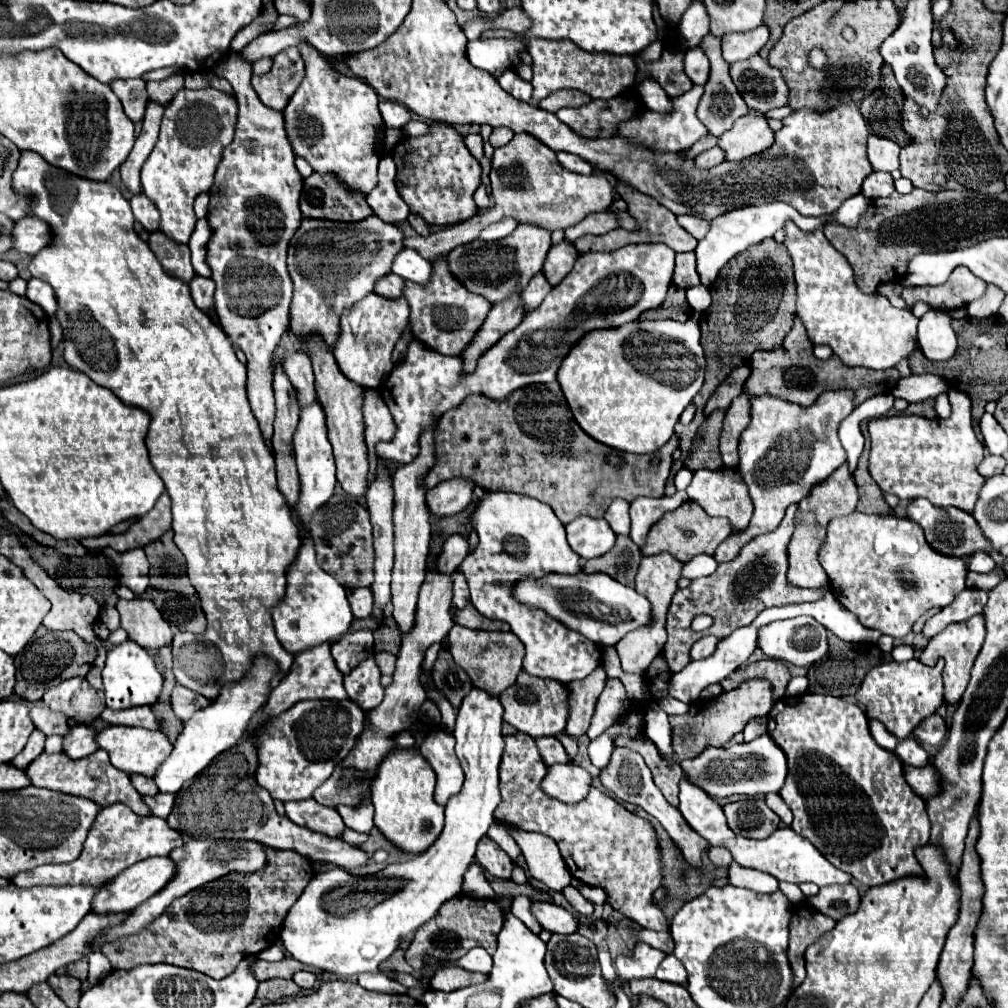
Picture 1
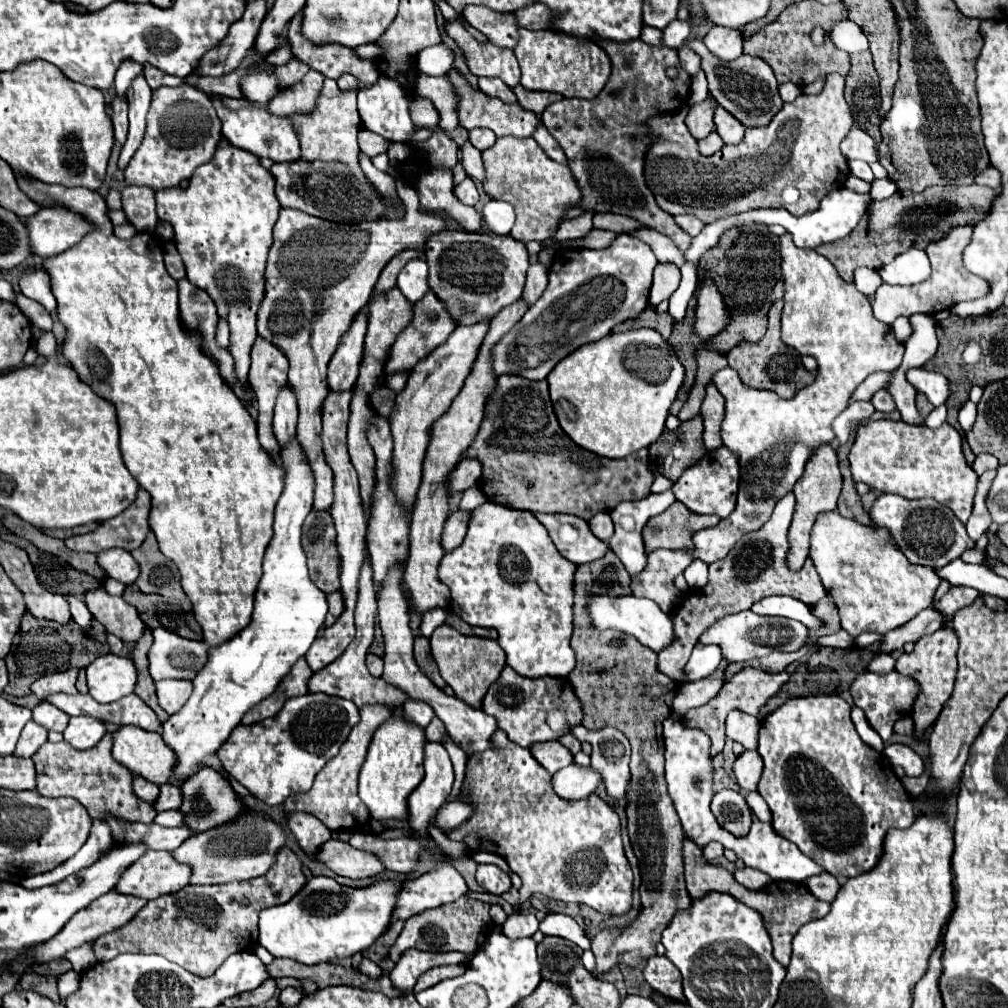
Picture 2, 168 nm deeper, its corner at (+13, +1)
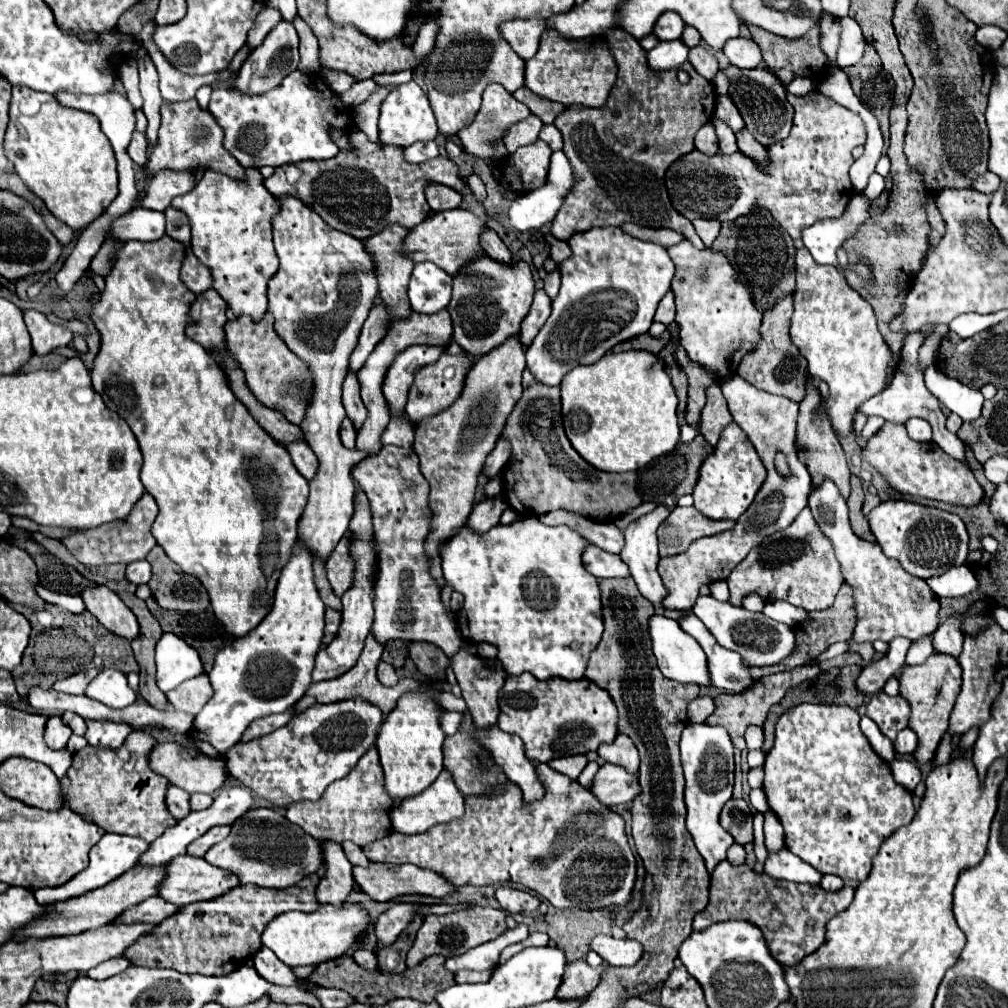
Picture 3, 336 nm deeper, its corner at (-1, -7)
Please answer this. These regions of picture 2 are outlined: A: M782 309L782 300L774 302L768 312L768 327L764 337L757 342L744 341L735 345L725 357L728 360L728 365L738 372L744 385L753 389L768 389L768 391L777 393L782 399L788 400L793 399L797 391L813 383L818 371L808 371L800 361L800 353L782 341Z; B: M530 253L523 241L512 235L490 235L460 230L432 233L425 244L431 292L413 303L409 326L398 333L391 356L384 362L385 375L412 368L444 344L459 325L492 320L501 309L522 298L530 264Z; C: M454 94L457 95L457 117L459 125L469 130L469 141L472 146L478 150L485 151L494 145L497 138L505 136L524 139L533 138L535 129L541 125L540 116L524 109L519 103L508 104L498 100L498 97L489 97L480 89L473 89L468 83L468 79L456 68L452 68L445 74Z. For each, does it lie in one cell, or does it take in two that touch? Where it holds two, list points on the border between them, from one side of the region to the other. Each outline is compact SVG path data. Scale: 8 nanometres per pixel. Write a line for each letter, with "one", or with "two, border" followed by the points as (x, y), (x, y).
A: one
B: two, border (431, 292), (438, 297), (450, 317), (458, 325)
C: two, border (469, 130), (475, 127), (486, 127), (497, 137)

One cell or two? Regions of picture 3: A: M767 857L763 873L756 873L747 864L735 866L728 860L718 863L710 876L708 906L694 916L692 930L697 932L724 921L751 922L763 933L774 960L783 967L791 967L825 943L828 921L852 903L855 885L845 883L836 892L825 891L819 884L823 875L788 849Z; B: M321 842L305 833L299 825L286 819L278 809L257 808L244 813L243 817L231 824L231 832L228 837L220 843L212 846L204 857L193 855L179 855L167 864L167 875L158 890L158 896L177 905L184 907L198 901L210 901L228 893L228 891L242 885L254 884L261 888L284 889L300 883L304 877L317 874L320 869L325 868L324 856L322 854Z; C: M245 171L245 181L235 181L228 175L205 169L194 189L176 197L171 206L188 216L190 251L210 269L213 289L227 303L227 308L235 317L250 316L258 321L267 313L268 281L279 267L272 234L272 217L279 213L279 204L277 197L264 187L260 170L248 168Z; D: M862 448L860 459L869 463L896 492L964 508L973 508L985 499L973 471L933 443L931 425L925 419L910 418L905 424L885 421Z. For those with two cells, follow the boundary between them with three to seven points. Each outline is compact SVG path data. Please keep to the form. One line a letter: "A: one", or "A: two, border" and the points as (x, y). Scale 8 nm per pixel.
A: two, border (763, 872), (774, 878), (818, 884)
B: two, border (203, 858), (215, 866), (231, 870), (241, 883)
C: one
D: two, border (905, 424), (905, 431), (912, 439), (932, 442)

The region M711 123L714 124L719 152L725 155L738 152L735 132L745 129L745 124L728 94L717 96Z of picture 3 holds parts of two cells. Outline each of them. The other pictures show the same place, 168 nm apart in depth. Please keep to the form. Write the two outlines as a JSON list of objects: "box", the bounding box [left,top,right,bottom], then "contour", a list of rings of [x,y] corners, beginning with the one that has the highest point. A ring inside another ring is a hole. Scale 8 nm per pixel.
[{"box":[713,94,745,132],"contour":[[[728,94],[717,96],[713,118],[724,121],[724,124],[732,128],[732,132],[739,132],[745,129],[743,118]]]},{"box":[711,118,738,155],"contour":[[[713,118],[711,123],[714,124],[719,152],[725,155],[738,152],[738,144],[732,128],[718,118]]]}]

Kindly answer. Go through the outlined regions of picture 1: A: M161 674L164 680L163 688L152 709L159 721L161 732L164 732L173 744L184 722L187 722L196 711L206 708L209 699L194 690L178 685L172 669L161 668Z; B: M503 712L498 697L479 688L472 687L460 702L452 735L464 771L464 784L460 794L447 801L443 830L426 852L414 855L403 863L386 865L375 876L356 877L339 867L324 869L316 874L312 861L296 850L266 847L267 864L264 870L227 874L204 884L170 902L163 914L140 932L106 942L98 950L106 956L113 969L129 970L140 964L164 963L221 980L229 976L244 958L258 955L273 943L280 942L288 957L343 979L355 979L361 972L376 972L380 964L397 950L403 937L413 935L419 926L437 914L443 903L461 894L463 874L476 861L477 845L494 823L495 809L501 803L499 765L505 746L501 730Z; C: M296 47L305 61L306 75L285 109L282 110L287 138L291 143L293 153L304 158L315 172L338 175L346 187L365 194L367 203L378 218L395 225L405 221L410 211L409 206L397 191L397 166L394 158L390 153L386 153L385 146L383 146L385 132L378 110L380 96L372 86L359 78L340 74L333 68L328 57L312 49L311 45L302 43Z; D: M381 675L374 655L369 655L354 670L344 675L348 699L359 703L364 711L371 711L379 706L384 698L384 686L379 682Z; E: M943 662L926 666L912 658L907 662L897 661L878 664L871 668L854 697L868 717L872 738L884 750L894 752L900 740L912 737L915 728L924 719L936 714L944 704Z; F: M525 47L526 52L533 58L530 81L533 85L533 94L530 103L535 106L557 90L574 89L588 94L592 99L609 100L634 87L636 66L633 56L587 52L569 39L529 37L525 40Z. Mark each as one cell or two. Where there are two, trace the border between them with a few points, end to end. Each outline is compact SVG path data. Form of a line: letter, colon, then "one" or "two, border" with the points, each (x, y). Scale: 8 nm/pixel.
A: two, border (177, 685), (170, 693), (169, 702), (172, 711), (183, 722)
B: two, border (314, 873), (296, 900), (286, 911), (279, 927), (277, 941)
C: two, border (385, 153), (380, 157), (377, 164), (377, 184), (368, 195)
D: one
E: two, border (868, 719), (872, 717), (877, 718), (889, 731), (900, 739)
F: one

